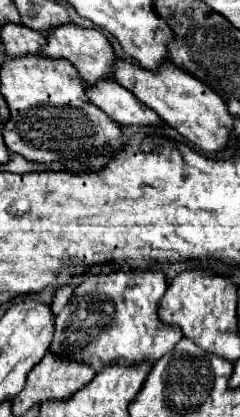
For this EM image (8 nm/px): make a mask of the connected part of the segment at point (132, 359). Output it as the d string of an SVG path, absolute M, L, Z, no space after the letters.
M119 269L113 273L91 275L75 287L73 297L57 315L51 351L59 357L85 361L93 365L95 371L101 371L109 363L155 363L183 337L177 325L163 325L157 317L159 299L165 289L165 273L159 269Z

